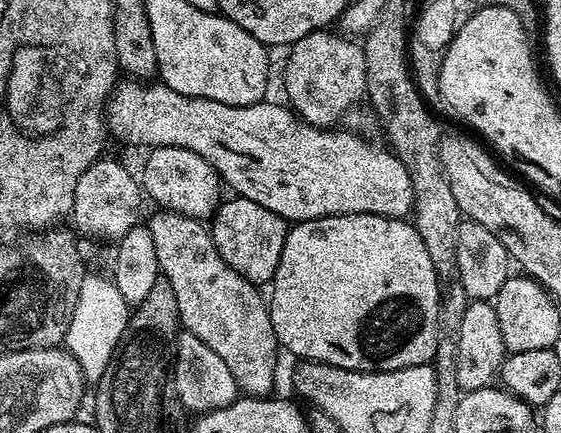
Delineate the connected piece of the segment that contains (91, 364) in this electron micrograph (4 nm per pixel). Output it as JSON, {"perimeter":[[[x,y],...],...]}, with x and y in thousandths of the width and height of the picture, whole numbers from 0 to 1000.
{"perimeter":[[[155,633],[146,647],[143,688],[135,688],[135,716],[128,716],[128,744],[121,753],[114,801],[132,820],[155,880],[171,882],[185,864],[221,771],[225,746],[232,741],[234,718],[234,704],[225,700],[194,635]]]}

